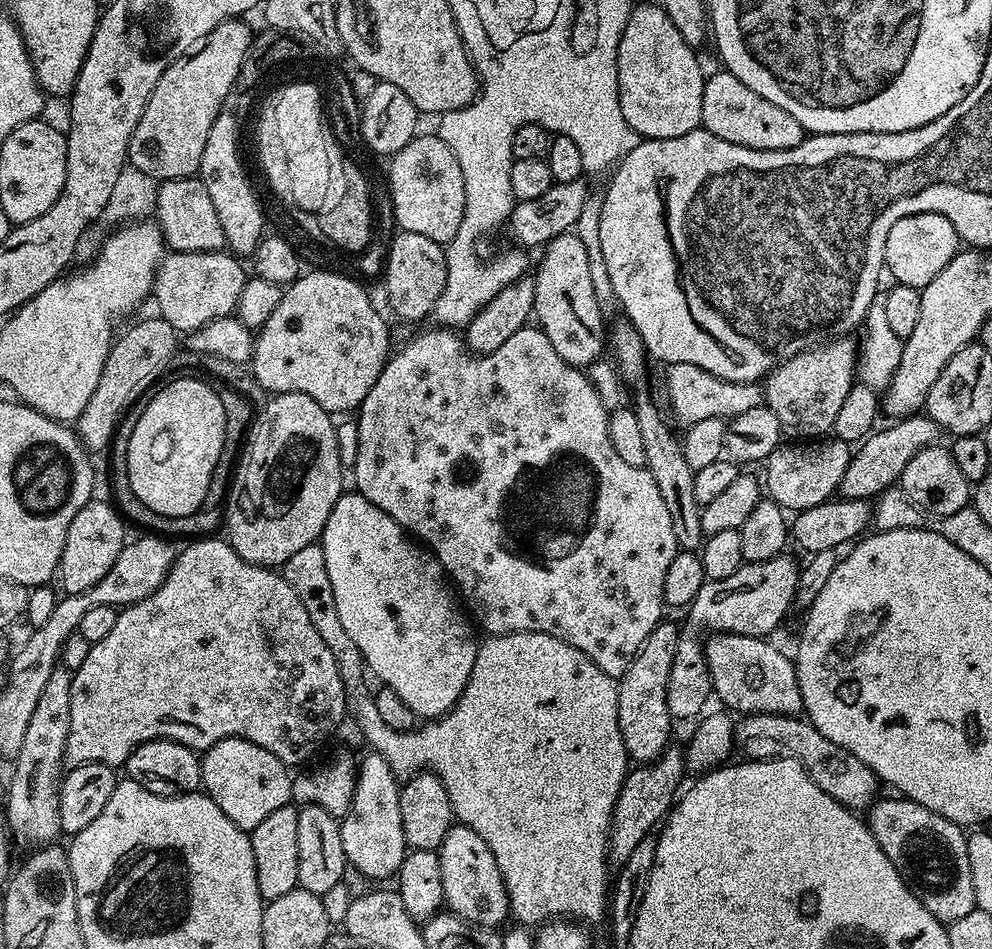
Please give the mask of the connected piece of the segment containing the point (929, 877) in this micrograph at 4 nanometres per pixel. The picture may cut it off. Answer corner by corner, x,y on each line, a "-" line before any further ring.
907,798
896,800
877,799
867,809
866,823
874,834
878,846
894,862
898,874
908,883
908,889
947,926
958,922
965,914
974,910
974,886
970,883
970,857
966,855
968,837
959,824
926,810
918,802

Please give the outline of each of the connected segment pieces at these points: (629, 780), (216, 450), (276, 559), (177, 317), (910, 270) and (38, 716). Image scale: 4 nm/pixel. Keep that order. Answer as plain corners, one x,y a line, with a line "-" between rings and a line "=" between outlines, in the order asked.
669,746
656,760
633,767
624,777
624,785
618,794
612,815
612,832
608,835
608,862
613,869
620,869
626,858
630,858
634,846
638,846
638,842
642,842
642,838
650,835
667,817
678,796
676,787
683,782
684,776
686,777
685,749
=
184,376
181,380
163,384
148,396
146,410
142,410
142,418
138,418
134,434
130,434
130,450
126,454
128,477
142,506
154,510
154,514
159,516
185,518
184,516
192,516
195,512
199,513
204,507
210,478
214,474
218,458
224,455
226,414
222,410
219,391
215,387
212,389
204,380
191,380
=
282,392
273,395
264,406
261,412
259,409
255,413
252,426
246,433
246,450
239,453
222,517
228,531
226,539
242,559
251,564
282,566
298,550
317,543
324,535
326,518
330,518
334,502
338,502
346,488
345,465
338,454
333,417
318,406
314,398
306,398
306,394
297,392
=
221,250
219,252
174,252
169,251
161,260
156,271
156,281
152,283
151,295
156,296
156,308
161,320
170,322
177,333
187,334
214,322
223,316
231,316
236,311
236,304
244,289
246,273
231,251
=
925,214
902,218
890,226
890,234
886,238
884,266
887,275
892,275
895,283
922,290
956,257
961,244
954,226
944,216
=
57,666
53,669
38,698
38,706
34,706
34,714
30,714
30,726
26,726
22,750
14,758
16,773
8,784
8,831
11,839
27,850
51,845
55,841
52,839
61,835
60,781
70,730
71,685
72,673
67,668

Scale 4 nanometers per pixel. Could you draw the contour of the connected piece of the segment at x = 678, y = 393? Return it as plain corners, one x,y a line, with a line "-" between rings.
669,364
665,372
668,372
664,376
664,384
668,387
668,404
684,426
702,422
702,418
718,418
727,422
738,414
746,414
746,410
754,410
764,404
764,389
759,383
726,382
689,364

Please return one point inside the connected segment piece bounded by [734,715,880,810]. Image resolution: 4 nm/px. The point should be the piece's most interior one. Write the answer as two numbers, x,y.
848,780

